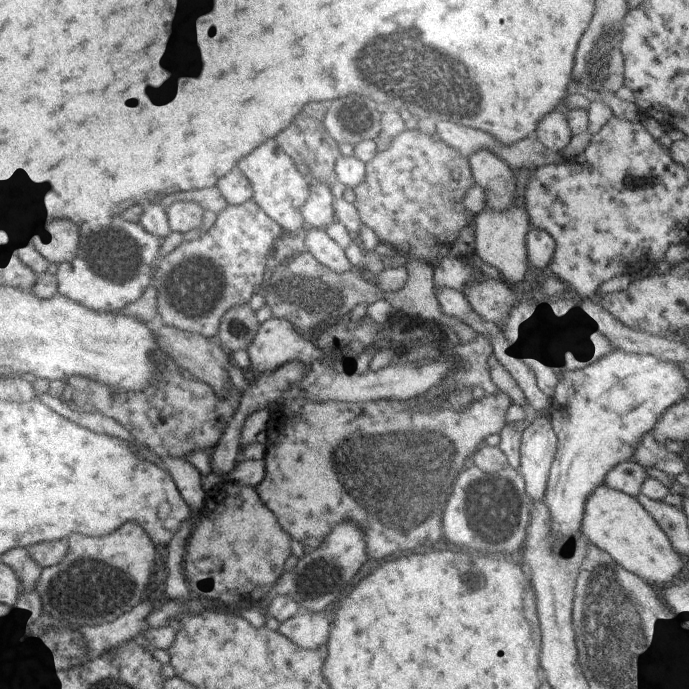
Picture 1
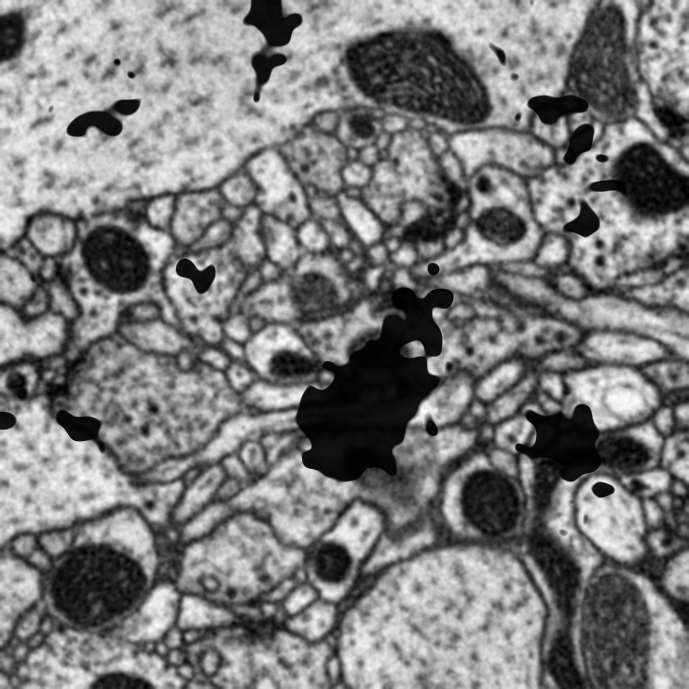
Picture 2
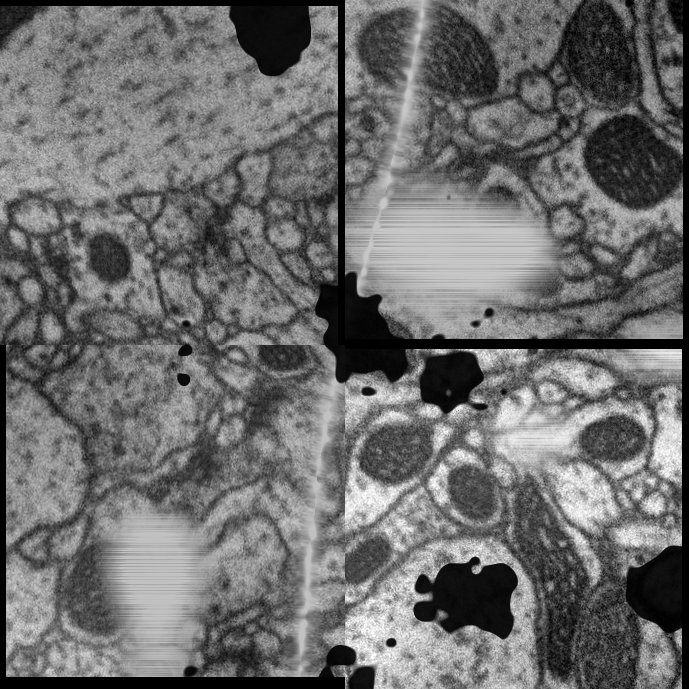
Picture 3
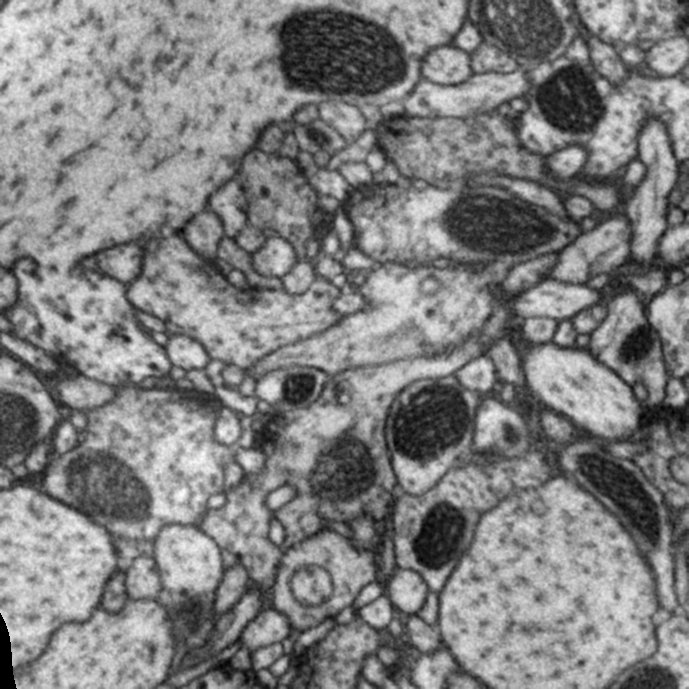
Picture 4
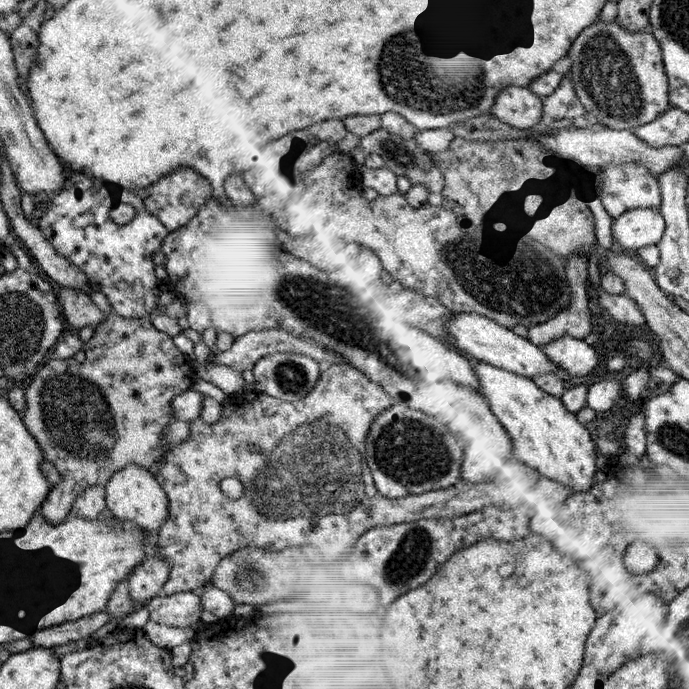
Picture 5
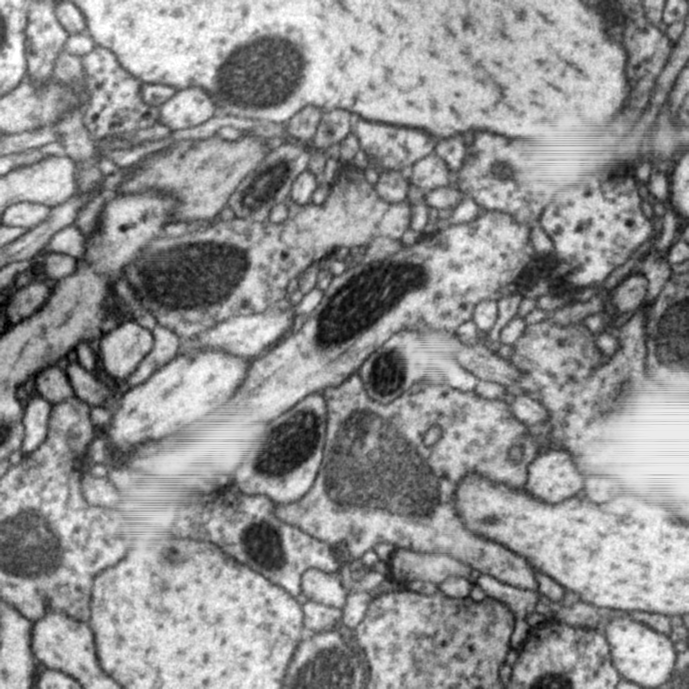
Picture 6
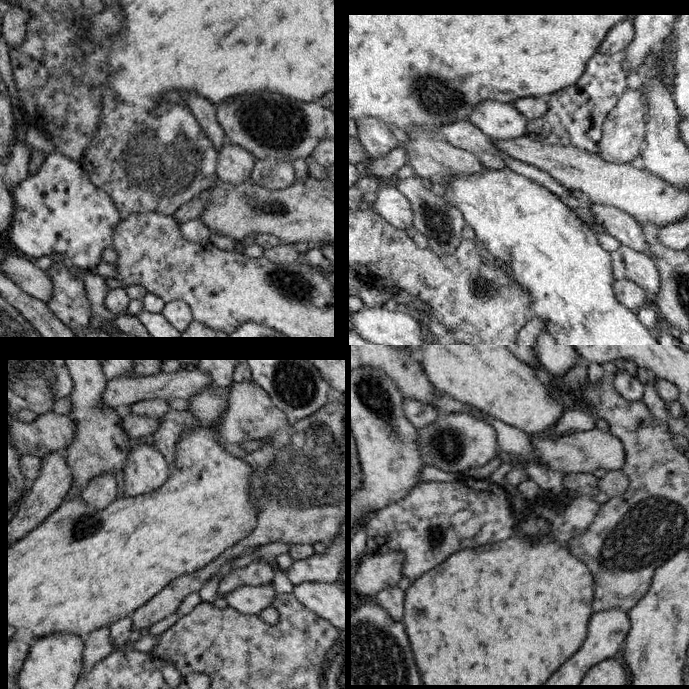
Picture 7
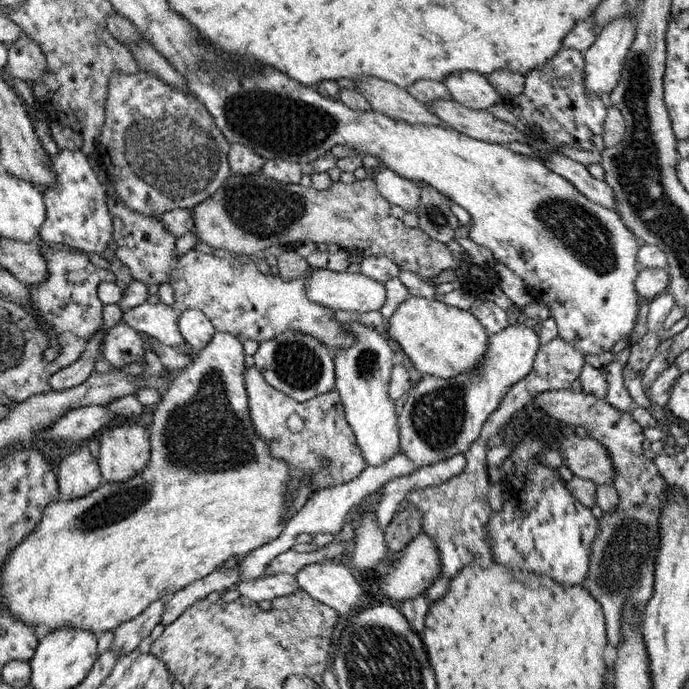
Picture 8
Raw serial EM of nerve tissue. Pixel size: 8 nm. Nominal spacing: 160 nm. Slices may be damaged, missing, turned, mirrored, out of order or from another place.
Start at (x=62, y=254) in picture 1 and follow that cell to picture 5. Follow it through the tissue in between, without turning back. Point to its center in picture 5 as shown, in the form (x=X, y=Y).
(x=35, y=167)

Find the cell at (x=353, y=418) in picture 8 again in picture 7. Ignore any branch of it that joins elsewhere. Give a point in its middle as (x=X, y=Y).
(x=385, y=437)

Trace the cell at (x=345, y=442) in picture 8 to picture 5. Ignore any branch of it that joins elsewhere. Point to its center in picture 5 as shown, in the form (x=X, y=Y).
(x=304, y=467)

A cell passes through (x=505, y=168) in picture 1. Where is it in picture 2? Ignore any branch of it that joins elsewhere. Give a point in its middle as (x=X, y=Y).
(x=502, y=230)

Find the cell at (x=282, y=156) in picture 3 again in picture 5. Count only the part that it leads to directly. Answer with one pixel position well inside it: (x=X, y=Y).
(x=503, y=275)

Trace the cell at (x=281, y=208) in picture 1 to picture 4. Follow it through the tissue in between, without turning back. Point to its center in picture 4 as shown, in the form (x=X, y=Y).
(x=231, y=204)

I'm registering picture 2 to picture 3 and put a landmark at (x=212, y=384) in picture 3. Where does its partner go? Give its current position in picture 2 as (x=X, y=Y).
(x=207, y=405)

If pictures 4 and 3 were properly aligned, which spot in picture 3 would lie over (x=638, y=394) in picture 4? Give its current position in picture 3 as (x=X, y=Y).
(x=611, y=476)

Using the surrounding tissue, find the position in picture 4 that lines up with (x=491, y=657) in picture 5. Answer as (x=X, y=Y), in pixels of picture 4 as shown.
(x=574, y=604)

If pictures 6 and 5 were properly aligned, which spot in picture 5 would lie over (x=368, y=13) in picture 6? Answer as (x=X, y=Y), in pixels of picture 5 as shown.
(x=314, y=10)

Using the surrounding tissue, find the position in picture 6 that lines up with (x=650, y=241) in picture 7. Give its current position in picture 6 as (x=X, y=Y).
(x=27, y=217)

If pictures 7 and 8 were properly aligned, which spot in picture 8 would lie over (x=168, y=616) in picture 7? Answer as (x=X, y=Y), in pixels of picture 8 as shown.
(x=173, y=611)

